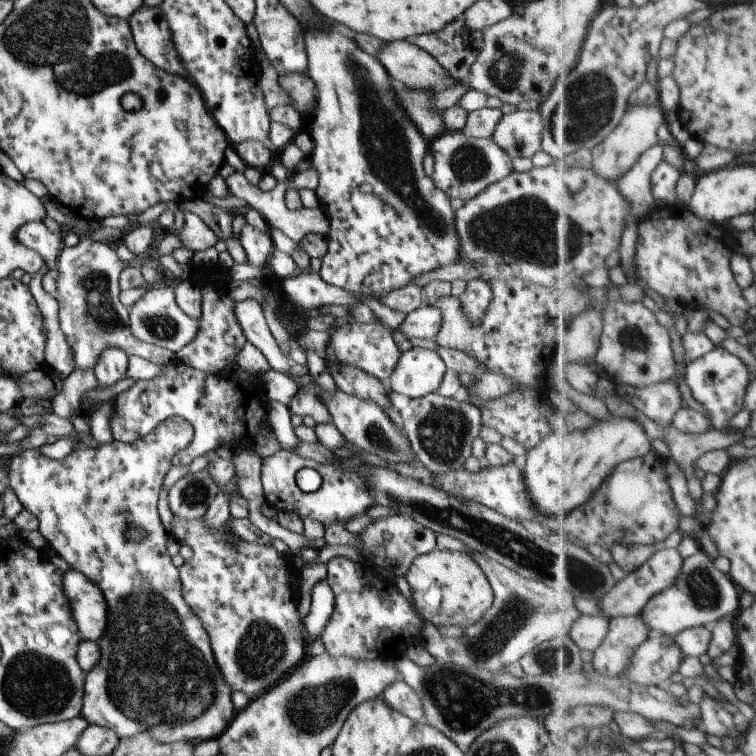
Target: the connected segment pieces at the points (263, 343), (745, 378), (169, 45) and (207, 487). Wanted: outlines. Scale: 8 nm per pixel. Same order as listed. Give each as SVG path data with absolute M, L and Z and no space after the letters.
M254 299L235 302L233 309L234 317L245 335L246 341L256 346L266 358L270 369L288 376L297 386L302 389L298 377L290 374L289 360L275 342L266 323L262 306Z
M720 346L702 359L687 364L686 382L692 395L708 410L713 428L720 431L734 430L732 420L745 409L746 394L752 378L749 364L739 355Z
M143 6L128 19L138 52L166 72L187 78L159 6Z
M205 468L196 474L187 473L178 480L169 489L168 502L175 516L187 520L202 519L220 490Z

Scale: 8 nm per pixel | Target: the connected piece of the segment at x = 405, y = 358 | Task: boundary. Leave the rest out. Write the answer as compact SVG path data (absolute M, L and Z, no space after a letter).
M412 347L402 354L387 385L392 391L418 399L437 393L446 372L444 360L437 352Z

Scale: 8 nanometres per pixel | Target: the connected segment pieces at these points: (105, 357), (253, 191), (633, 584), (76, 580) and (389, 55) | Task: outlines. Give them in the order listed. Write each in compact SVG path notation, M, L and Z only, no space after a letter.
M107 349L98 358L96 367L93 369L98 388L105 389L114 386L118 381L127 376L129 357L119 349Z
M235 171L225 180L230 195L236 196L236 198L240 198L240 200L244 200L244 202L251 205L267 221L270 228L273 227L280 229L282 233L290 238L290 240L300 244L304 236L308 233L322 234L326 237L329 232L329 219L322 207L303 207L302 210L288 210L285 206L285 194L286 189L288 188L286 182L280 181L276 188L270 192L264 193L261 192L256 185L248 183L248 180L242 172Z
M660 550L637 572L632 572L625 579L621 580L612 590L612 593L600 598L600 611L602 615L610 620L617 617L639 616L655 595L661 594L665 589L677 584L684 564L685 560L682 558L680 550Z
M72 570L62 576L62 591L79 636L83 641L98 642L105 632L108 618L103 593L86 576Z
M405 39L384 43L376 58L388 76L400 80L408 89L432 89L436 92L460 84L428 52Z

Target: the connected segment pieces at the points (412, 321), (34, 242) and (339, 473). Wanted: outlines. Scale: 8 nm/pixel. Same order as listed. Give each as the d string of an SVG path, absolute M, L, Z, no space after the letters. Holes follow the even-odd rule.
M434 305L422 306L407 314L400 327L408 338L423 338L431 340L439 334L443 324L443 315Z
M33 221L22 226L16 234L23 246L38 252L43 262L54 273L60 252L64 248L62 238L46 228L42 221Z
M347 439L341 446L351 450L354 453L353 456L330 463L318 463L311 459L301 458L288 449L283 449L264 460L261 464L261 486L265 501L277 511L295 513L303 520L309 517L322 525L332 524L332 522L341 522L346 525L355 516L364 515L369 508L377 504L363 473L365 463L358 456L364 450L356 447ZM300 468L312 468L320 474L322 483L319 490L304 493L298 488L296 470Z

